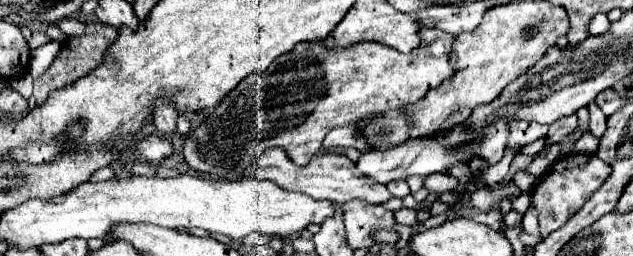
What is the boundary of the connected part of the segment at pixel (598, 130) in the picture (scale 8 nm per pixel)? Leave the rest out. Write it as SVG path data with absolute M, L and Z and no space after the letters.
M591 101L587 107L589 107L589 113L591 113L591 125L589 125L589 127L591 127L591 133L593 133L595 137L603 137L607 117L603 115L603 111L597 107L595 101Z

